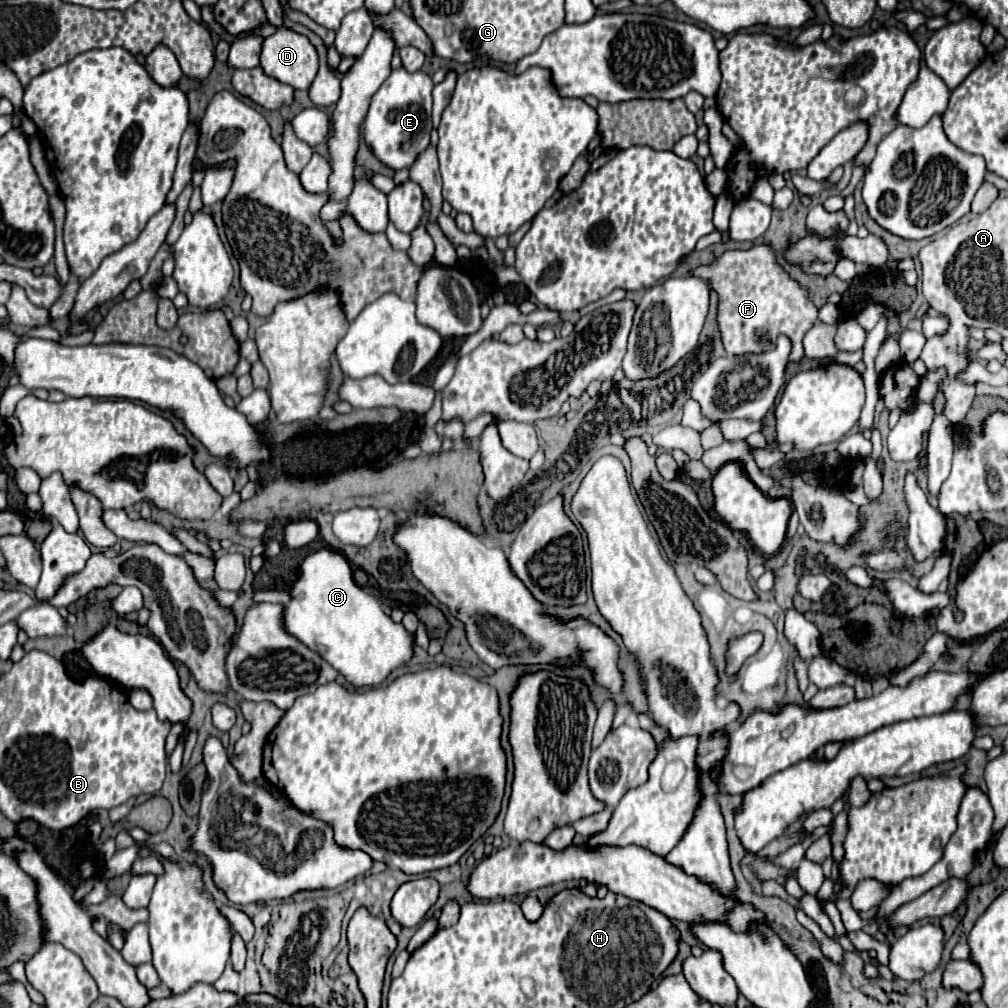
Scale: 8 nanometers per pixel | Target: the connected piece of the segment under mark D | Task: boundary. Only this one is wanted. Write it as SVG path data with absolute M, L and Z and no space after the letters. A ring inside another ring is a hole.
M283 27L283 29L277 29L275 35L265 39L263 53L261 53L261 67L269 77L273 77L285 85L291 85L293 89L305 89L307 91L307 89L311 89L311 83L319 71L317 49L311 45L311 41L307 37L293 33L293 31Z

